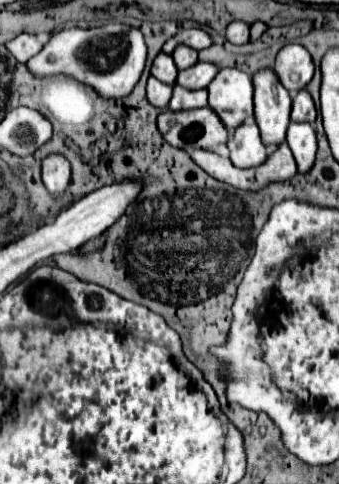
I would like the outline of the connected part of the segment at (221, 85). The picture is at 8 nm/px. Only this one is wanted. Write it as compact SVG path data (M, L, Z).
M220 69L208 85L210 107L228 131L252 119L252 79L240 69Z

